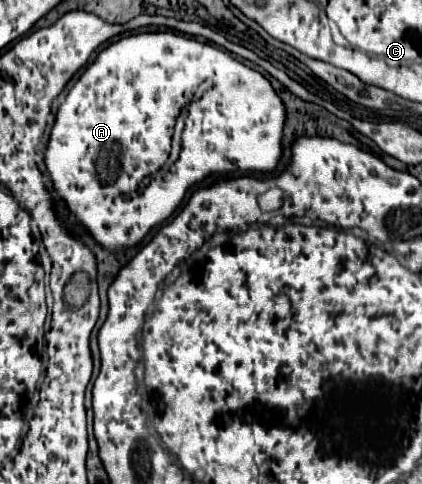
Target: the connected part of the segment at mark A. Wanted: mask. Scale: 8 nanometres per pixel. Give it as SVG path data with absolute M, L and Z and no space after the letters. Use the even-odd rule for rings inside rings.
M173 31L137 33L137 35L123 37L117 43L109 45L107 49L103 49L97 55L97 59L87 67L87 71L81 75L81 79L71 87L67 99L63 101L63 105L57 111L55 125L53 125L51 135L49 135L49 143L47 143L47 151L45 151L45 165L47 165L47 171L49 171L51 179L53 179L55 189L65 199L71 215L79 223L83 223L101 245L105 245L111 251L117 251L117 249L125 249L125 247L131 247L131 245L139 243L149 233L151 227L163 223L179 207L179 203L183 201L187 189L193 183L203 181L209 173L273 171L277 167L277 163L279 163L279 157L281 157L283 125L285 125L283 103L279 101L279 97L273 91L271 83L259 71L245 67L243 63L239 63L229 53L225 53L225 51L221 51L217 47L211 47L207 43L189 39L189 37L173 33ZM183 109L187 109L187 117L185 117L185 129L183 129L183 137L181 137L181 151L179 151L179 157L173 161L171 159L173 127L175 127L175 121L177 121L177 117L181 115Z

